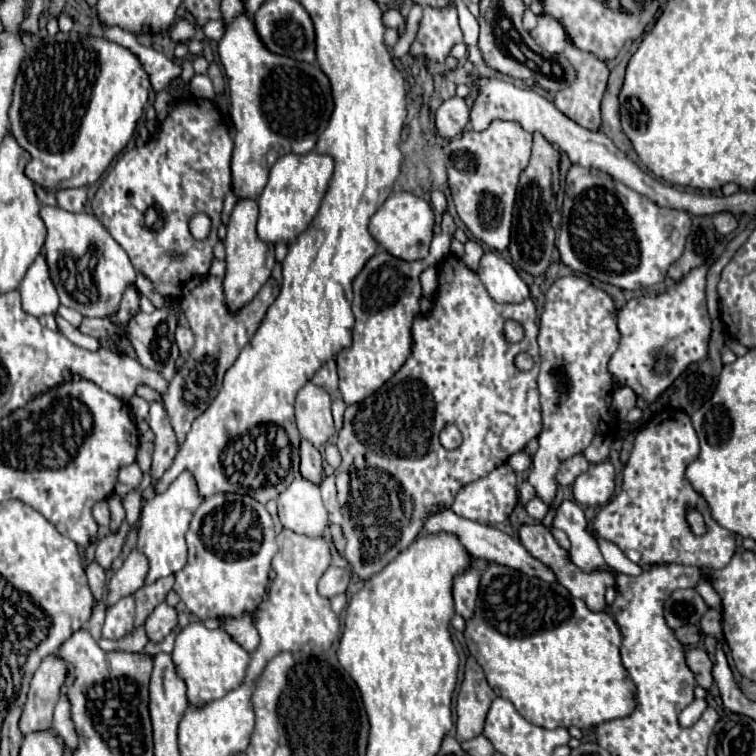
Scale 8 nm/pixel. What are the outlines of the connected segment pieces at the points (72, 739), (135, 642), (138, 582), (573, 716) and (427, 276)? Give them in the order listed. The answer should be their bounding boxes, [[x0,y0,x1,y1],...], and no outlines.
[[52,677,78,753],[98,627,148,653],[106,551,148,607],[464,563,636,729],[420,267,436,299]]

